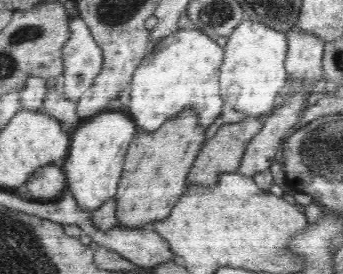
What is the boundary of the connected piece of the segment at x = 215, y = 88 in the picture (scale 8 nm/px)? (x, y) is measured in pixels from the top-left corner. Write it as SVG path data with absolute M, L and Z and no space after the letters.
M180 29L170 32L162 38L153 50L150 50L141 59L131 80L130 101L126 102L127 113L139 128L139 131L156 131L173 116L179 116L185 110L193 110L198 114L203 127L208 128L215 118L221 115L225 108L221 96L220 76L223 62L224 48L204 32L197 29Z

